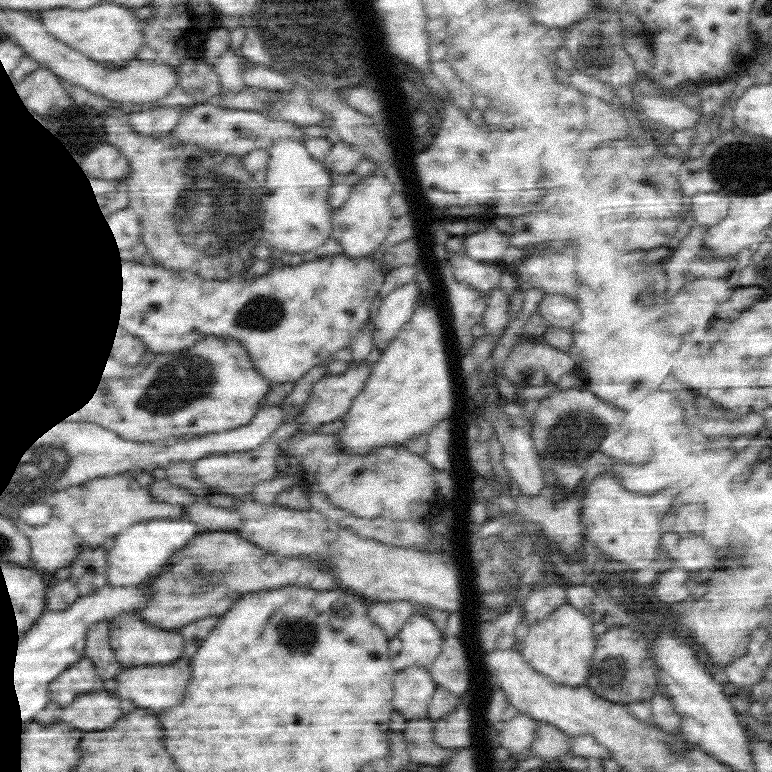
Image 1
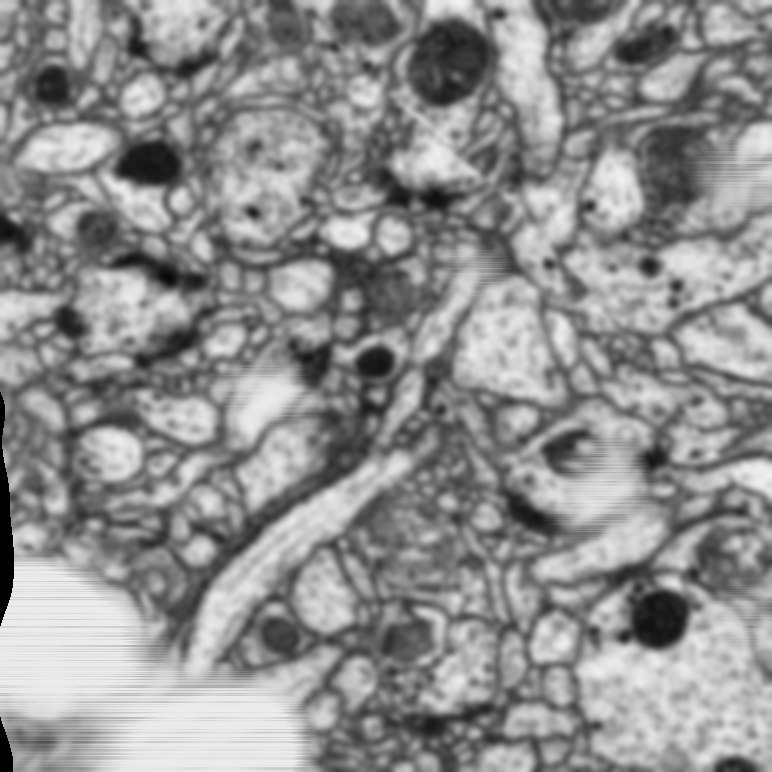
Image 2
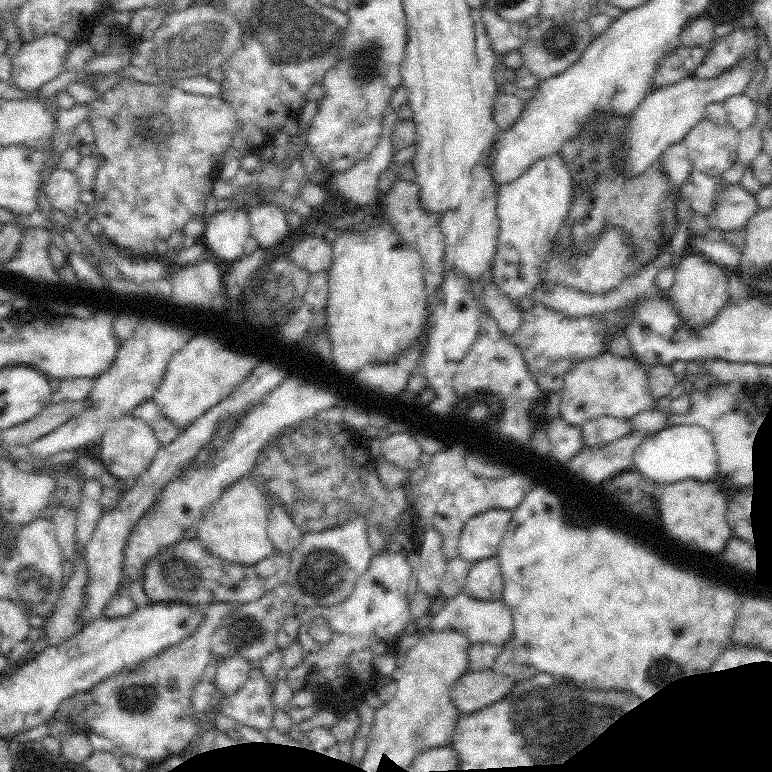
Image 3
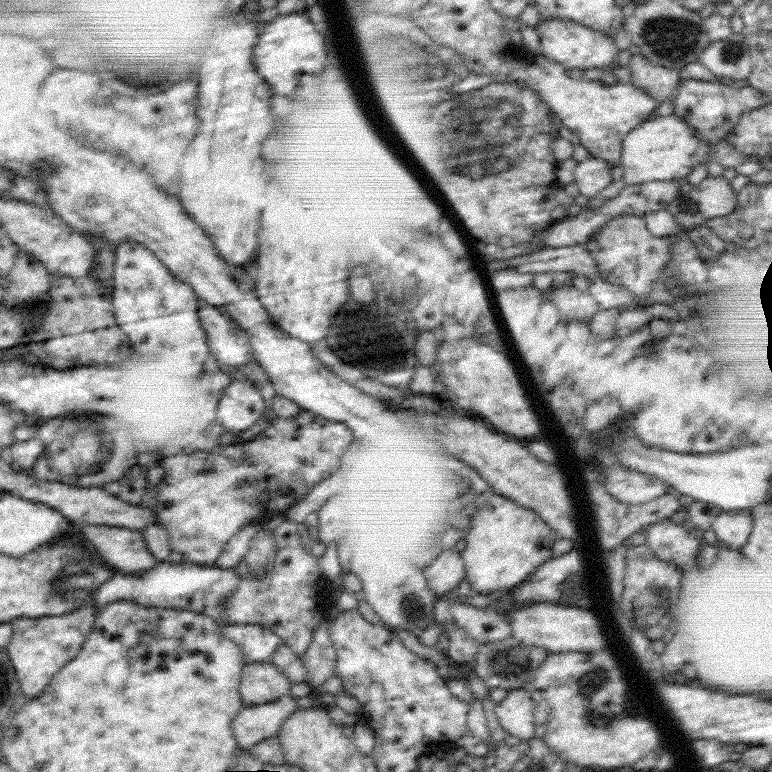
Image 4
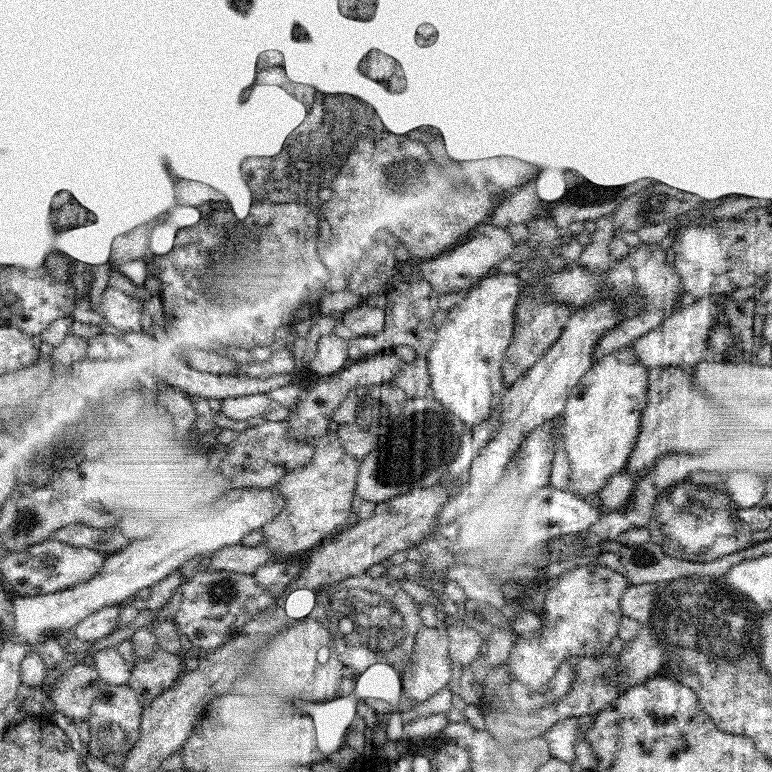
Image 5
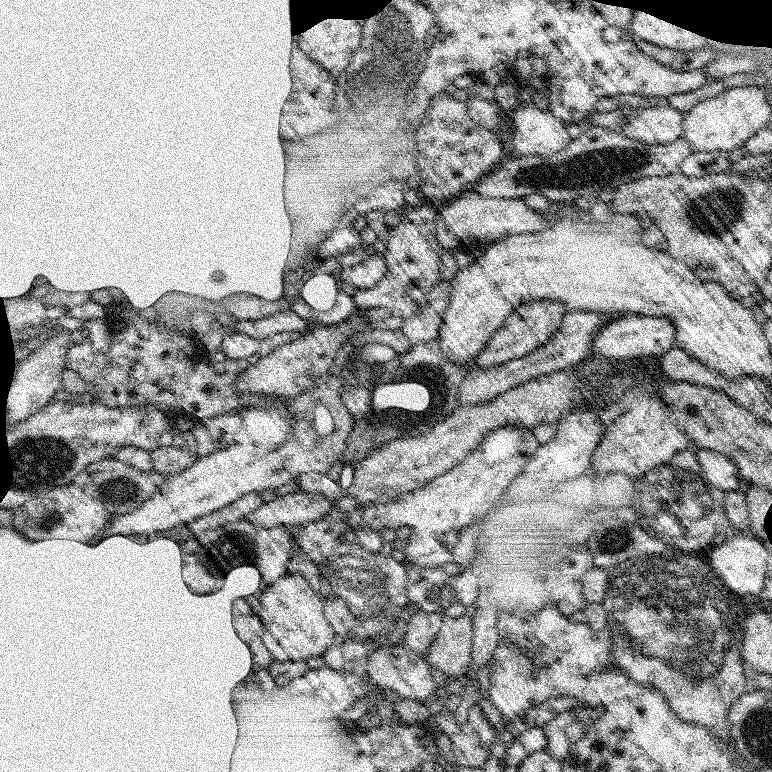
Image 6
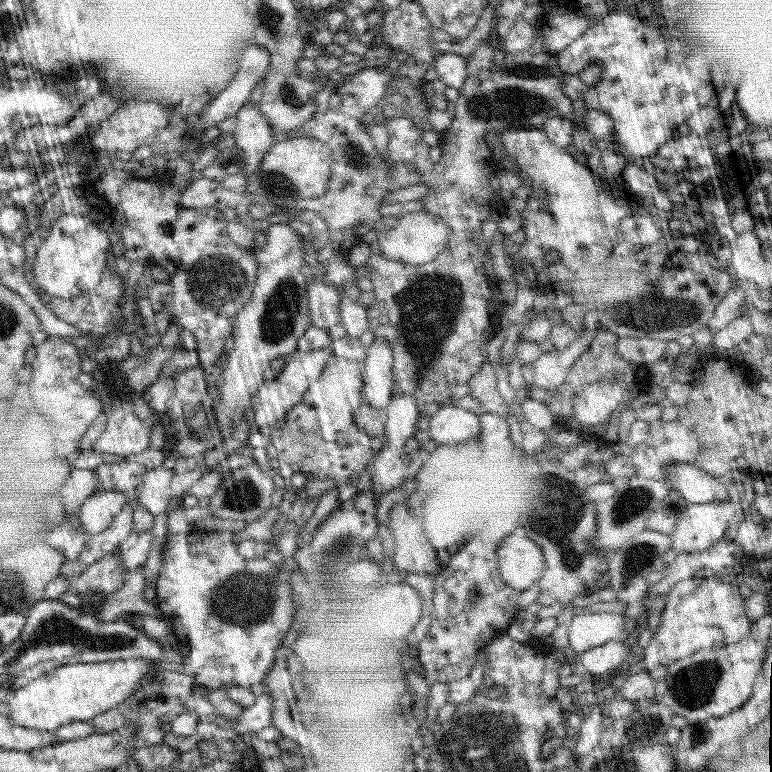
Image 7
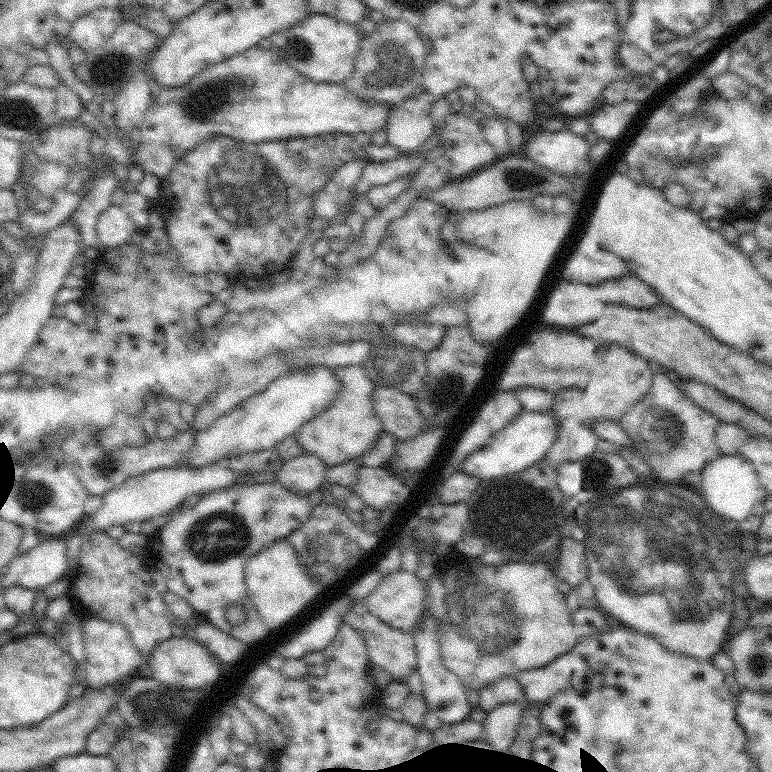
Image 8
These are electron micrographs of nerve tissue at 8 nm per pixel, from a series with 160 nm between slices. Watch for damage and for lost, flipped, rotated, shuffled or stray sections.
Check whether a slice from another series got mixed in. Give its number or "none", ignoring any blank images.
7

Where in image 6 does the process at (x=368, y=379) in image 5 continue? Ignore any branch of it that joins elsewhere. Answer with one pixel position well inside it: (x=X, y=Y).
(x=286, y=373)

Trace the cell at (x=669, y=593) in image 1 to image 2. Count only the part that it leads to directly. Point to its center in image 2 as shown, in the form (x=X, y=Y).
(x=202, y=549)

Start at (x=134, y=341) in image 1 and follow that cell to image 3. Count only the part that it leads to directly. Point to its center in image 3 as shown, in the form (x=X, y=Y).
(x=700, y=288)

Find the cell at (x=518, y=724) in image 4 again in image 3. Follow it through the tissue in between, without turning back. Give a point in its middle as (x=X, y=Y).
(x=232, y=672)

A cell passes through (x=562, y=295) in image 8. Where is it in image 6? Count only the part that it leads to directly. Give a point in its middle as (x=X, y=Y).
(x=631, y=337)

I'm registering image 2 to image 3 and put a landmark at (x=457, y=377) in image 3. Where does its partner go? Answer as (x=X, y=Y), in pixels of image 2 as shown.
(x=562, y=420)

